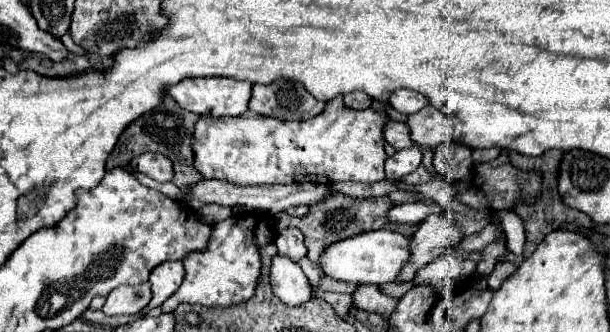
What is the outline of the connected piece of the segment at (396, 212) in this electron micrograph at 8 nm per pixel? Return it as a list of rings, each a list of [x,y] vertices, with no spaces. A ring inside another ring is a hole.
[[[408,202],[408,204],[396,204],[394,208],[390,208],[388,218],[396,224],[420,224],[426,214],[434,214],[434,212],[442,212],[442,208],[438,204],[428,206],[422,202]]]

